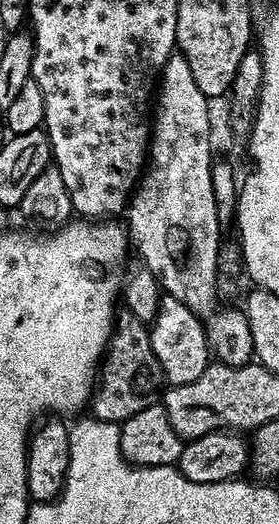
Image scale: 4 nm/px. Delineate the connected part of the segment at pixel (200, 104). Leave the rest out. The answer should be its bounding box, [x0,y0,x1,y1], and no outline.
[127,52,253,365]

